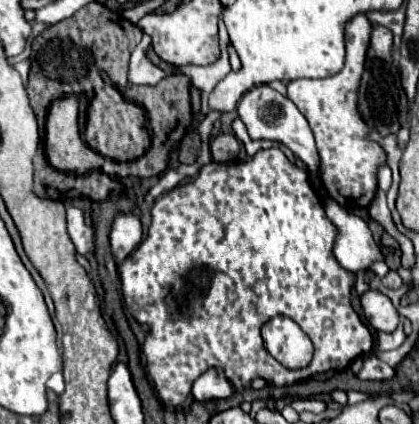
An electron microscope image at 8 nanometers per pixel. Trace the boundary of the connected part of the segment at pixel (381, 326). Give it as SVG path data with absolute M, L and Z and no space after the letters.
M368 290L362 294L360 302L362 302L362 310L364 310L368 324L376 332L388 332L390 334L396 330L398 312L392 306L388 296L384 296L382 292L376 292L376 290Z

